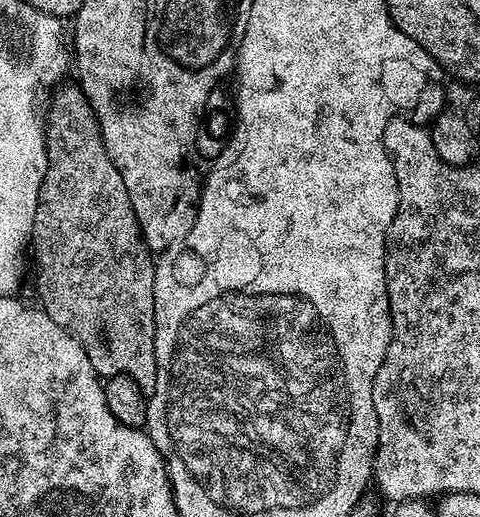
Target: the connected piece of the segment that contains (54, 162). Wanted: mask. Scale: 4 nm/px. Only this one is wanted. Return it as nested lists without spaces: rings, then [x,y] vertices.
[[[67,82],[54,89],[45,112],[45,131],[47,133],[47,173],[41,182],[41,194],[37,202],[37,214],[31,231],[30,247],[35,247],[35,280],[39,283],[39,300],[43,311],[57,322],[70,336],[75,336],[77,342],[89,354],[89,362],[93,370],[101,378],[108,376],[124,376],[133,378],[137,386],[141,386],[143,395],[150,398],[157,386],[157,362],[155,361],[155,299],[153,298],[153,282],[155,281],[155,260],[139,229],[137,218],[133,214],[133,206],[129,202],[129,190],[125,190],[125,182],[121,182],[121,174],[117,174],[117,166],[113,166],[109,154],[105,150],[105,142],[101,136],[99,123],[93,110],[78,83]]]

